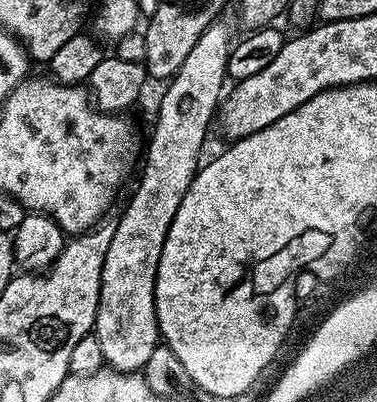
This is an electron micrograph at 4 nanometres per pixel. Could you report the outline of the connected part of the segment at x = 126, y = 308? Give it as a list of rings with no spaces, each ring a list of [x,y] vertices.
[[[225,17],[214,19],[211,25],[207,25],[207,29],[203,29],[203,35],[199,37],[199,41],[195,41],[195,46],[191,48],[191,53],[187,53],[183,65],[179,65],[172,79],[168,80],[166,87],[169,88],[161,95],[157,120],[154,121],[153,132],[149,135],[149,144],[146,147],[144,144],[143,147],[145,164],[141,167],[141,180],[138,181],[121,219],[116,220],[117,228],[103,261],[95,334],[99,349],[103,349],[105,362],[112,370],[140,372],[147,365],[151,353],[155,353],[159,346],[161,330],[155,313],[155,277],[159,269],[159,257],[163,253],[163,241],[167,241],[167,229],[171,229],[171,221],[175,221],[175,213],[179,213],[179,204],[183,197],[187,197],[187,189],[191,189],[191,181],[202,166],[201,150],[205,147],[209,126],[214,126],[217,109],[227,87],[229,54],[234,42],[232,25]]]

